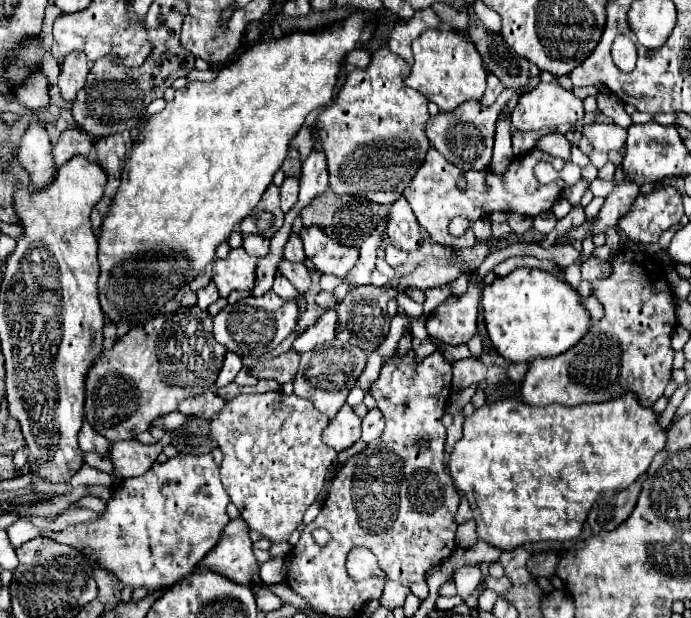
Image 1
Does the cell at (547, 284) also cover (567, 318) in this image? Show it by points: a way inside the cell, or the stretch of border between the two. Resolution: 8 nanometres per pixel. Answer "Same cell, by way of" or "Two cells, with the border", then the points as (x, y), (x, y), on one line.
Same cell, by way of (554, 301)

